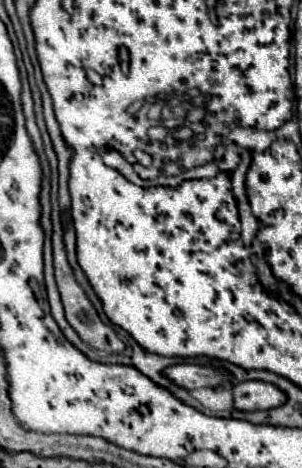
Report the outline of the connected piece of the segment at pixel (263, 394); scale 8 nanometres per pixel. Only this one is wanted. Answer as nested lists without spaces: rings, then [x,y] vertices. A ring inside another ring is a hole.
[[[258,380],[234,382],[232,396],[234,396],[234,408],[242,412],[270,410],[286,402],[286,394],[280,388],[274,388],[272,384],[258,382]]]

